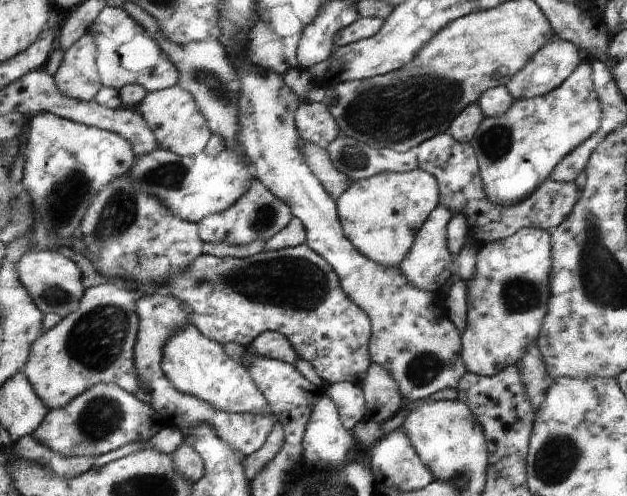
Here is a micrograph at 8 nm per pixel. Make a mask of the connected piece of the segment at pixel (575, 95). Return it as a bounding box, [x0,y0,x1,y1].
[469,62,601,205]

